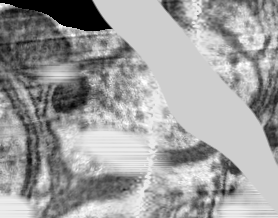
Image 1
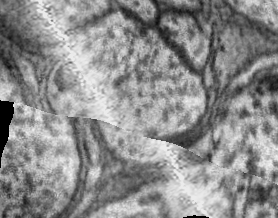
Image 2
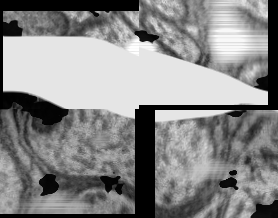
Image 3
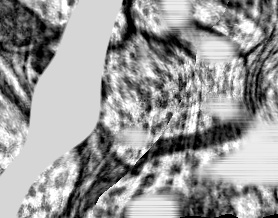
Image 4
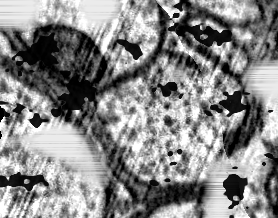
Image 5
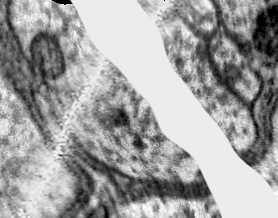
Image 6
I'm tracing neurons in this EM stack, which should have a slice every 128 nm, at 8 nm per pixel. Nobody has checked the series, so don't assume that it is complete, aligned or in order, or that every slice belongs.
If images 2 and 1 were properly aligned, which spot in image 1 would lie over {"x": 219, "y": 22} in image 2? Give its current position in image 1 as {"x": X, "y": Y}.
{"x": 272, "y": 9}

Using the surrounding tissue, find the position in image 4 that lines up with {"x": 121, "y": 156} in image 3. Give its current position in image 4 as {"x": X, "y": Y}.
{"x": 191, "y": 99}

